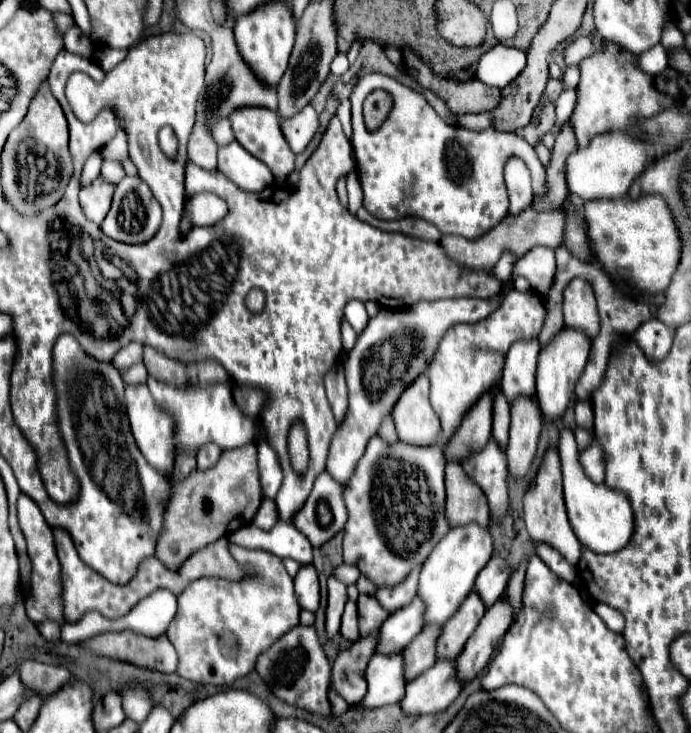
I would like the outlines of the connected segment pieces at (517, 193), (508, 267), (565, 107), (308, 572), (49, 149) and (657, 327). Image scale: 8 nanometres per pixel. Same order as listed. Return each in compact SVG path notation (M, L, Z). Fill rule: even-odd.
M510 157L504 167L504 177L510 195L510 213L518 213L526 209L534 197L532 177L526 163L520 157Z
M502 255L502 259L494 265L492 273L496 279L500 279L502 283L508 283L510 281L510 273L512 273L512 265L514 265L514 257L512 255Z
M564 89L556 101L556 123L554 123L554 133L558 133L562 129L562 125L570 119L572 109L576 103L576 95L574 89Z
M300 565L296 577L294 577L294 589L296 599L302 609L316 611L320 605L320 585L314 565Z
M44 81L30 101L22 123L10 133L2 151L2 181L12 181L6 197L14 209L24 217L34 217L58 203L72 175L72 159L68 153L68 123L58 99L52 95L48 81ZM26 145L26 167L18 169L18 149Z
M646 321L642 323L636 331L634 331L634 341L636 345L642 349L642 353L650 359L650 361L660 361L668 355L670 347L672 347L672 337L674 331L666 329L664 323L658 321Z

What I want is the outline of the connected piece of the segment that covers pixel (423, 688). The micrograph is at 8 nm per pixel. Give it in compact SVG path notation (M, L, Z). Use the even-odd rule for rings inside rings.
M436 661L420 677L406 683L406 693L400 707L406 715L440 713L446 711L446 707L458 697L460 689L454 663Z

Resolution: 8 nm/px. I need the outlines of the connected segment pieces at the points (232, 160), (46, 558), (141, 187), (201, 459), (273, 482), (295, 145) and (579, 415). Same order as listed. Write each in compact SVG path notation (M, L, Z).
M238 141L218 149L218 169L246 191L262 191L274 183L270 169L240 147Z
M24 493L18 497L18 521L20 529L28 543L28 555L32 561L32 597L26 601L26 613L32 621L56 621L62 623L62 601L60 601L60 563L54 551L52 529L48 527L44 515L38 511L38 505Z
M124 177L112 197L112 207L100 225L100 229L114 241L120 243L146 243L150 241L162 225L162 207L152 197L152 191L140 177Z
M206 443L200 447L198 455L196 455L196 461L198 461L198 469L206 469L206 467L212 467L218 457L220 457L222 449L216 445L216 443Z
M258 441L258 469L260 469L260 485L264 497L276 497L278 487L282 483L282 469L276 459L274 449L266 441Z
M308 105L300 111L300 115L294 115L290 119L280 119L280 125L292 151L302 153L318 131L318 113L314 111L312 105Z
M578 401L578 403L576 403L576 423L578 423L578 427L592 429L592 425L594 425L592 413L594 413L594 411L592 411L592 405L590 405L590 403Z

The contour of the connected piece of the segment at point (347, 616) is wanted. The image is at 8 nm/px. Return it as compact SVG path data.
M348 601L344 615L342 615L342 625L340 625L340 635L346 637L348 641L358 639L358 613L356 613L356 603Z

